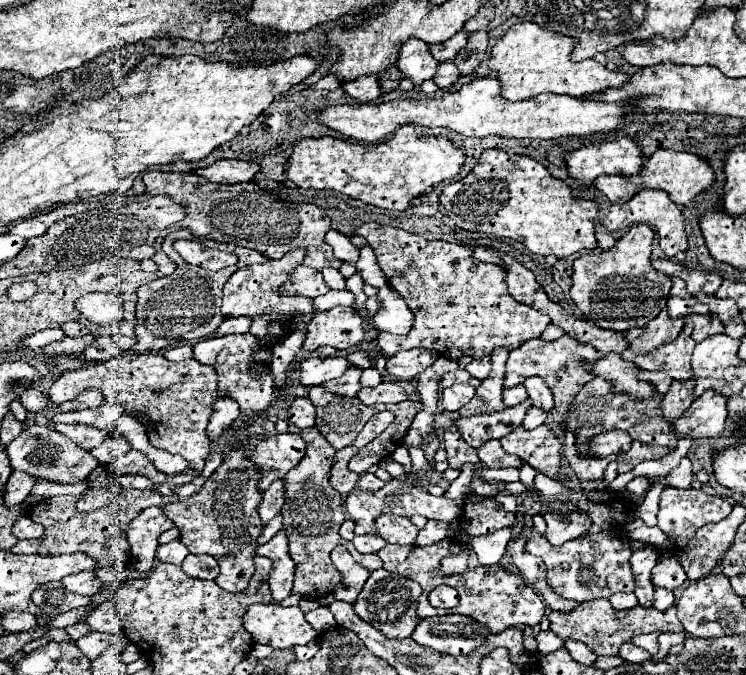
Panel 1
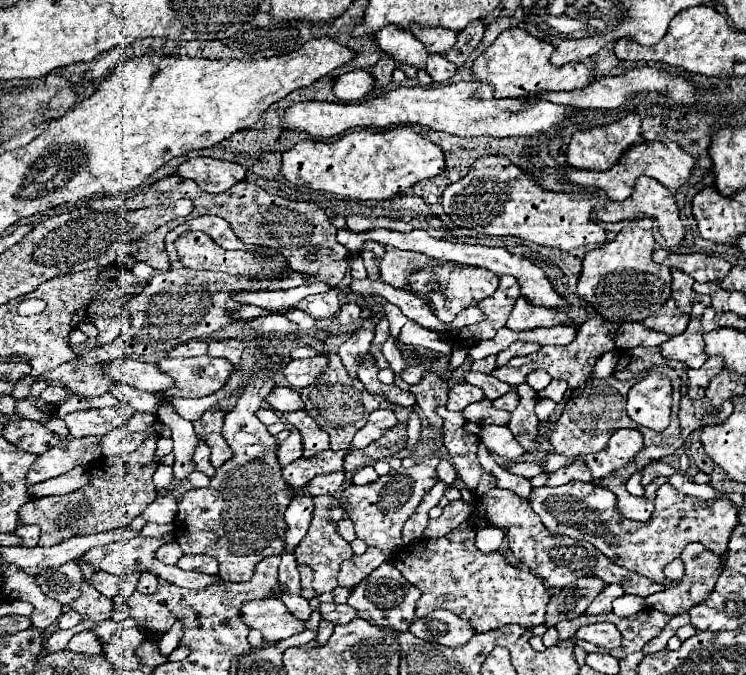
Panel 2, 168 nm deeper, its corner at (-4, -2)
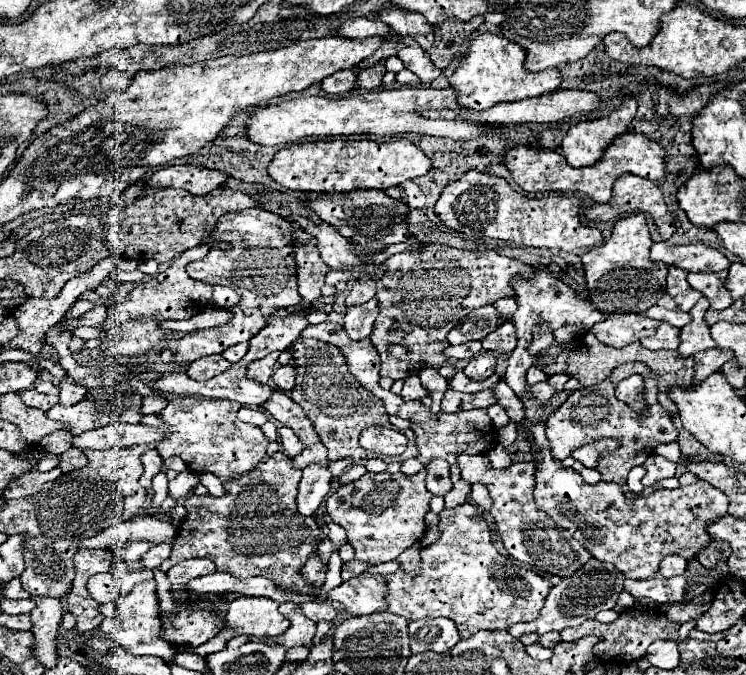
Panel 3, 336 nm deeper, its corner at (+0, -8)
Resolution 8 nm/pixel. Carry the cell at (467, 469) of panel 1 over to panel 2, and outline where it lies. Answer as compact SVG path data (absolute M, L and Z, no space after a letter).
M552 379L552 383L550 383L544 391L540 391L540 393L538 393L538 399L542 399L542 397L550 397L552 401L556 401L556 403L558 403L558 401L564 397L566 389L568 389L566 381L556 381L556 379Z

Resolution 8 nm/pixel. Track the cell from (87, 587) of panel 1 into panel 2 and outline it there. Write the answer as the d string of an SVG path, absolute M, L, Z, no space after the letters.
M98 571L92 577L92 585L104 595L104 597L116 597L118 595L118 577L110 575L106 571Z

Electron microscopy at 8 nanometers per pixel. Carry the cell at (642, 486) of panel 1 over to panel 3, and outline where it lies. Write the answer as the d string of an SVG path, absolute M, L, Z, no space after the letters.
M650 455L646 461L644 461L644 467L646 467L646 475L642 479L642 485L648 487L648 485L654 485L662 479L668 479L668 477L674 477L676 473L676 463L670 463L668 459L660 457L660 455Z

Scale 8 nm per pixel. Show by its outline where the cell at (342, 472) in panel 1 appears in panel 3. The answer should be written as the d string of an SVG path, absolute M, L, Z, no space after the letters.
M318 443L318 445L306 447L298 457L294 457L292 463L294 463L294 467L304 469L304 467L308 467L310 463L322 463L322 467L326 467L330 461L328 461L328 457L326 457L326 447L324 447L322 443Z

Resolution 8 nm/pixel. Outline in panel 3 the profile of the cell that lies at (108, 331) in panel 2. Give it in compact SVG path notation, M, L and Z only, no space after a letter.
M96 305L94 309L90 309L88 313L84 313L80 318L72 319L72 321L66 321L66 323L64 323L64 327L66 327L66 329L70 329L70 331L80 326L100 327L100 325L106 321L106 317L108 317L106 307Z

